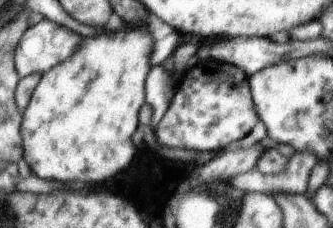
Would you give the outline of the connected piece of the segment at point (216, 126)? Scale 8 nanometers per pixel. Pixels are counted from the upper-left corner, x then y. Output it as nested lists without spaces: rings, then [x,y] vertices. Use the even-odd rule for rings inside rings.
[[[198,59],[175,81],[173,97],[153,131],[161,146],[207,151],[245,137],[257,123],[257,114],[245,71],[225,62]]]

